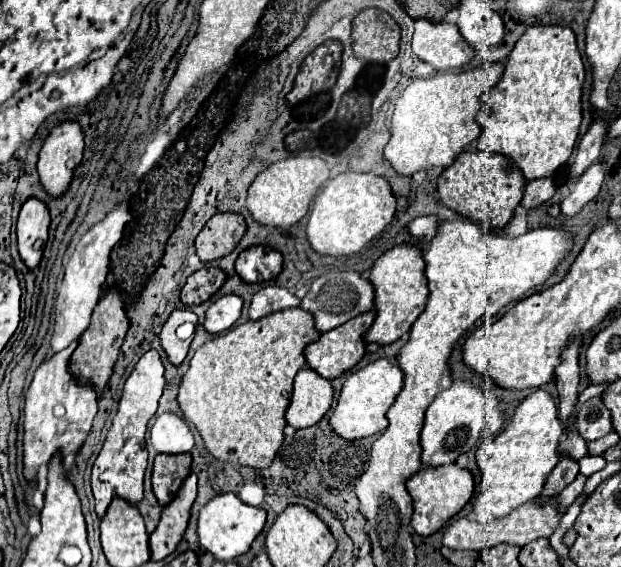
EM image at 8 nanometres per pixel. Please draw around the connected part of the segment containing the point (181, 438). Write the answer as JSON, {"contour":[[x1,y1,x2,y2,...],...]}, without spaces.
{"contour":[[160,414,150,430,152,446,160,454,184,454,194,446,194,436,188,424,176,414]]}

